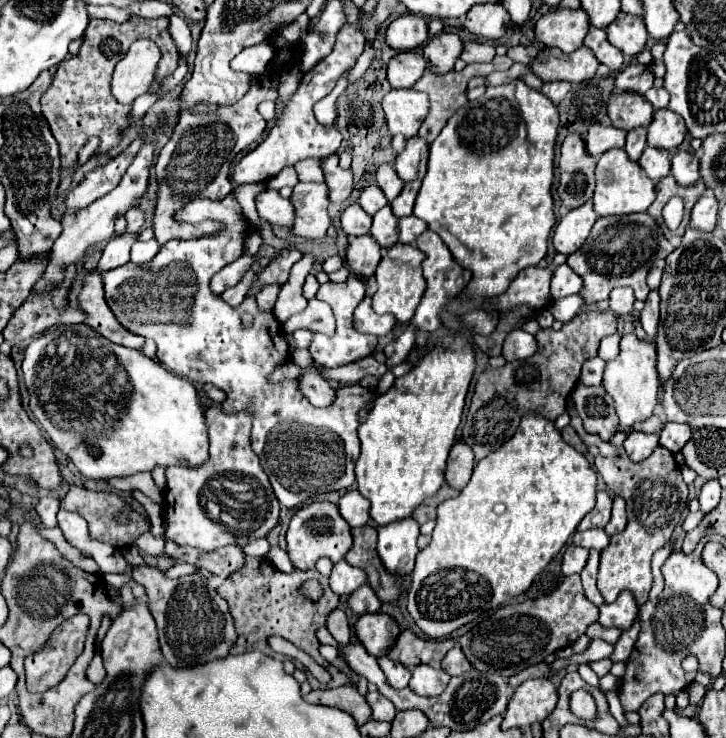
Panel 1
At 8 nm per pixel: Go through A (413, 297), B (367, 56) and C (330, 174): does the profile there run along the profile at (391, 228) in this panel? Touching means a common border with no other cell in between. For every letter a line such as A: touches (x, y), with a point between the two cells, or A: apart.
A: touches (391, 245)
B: apart
C: apart

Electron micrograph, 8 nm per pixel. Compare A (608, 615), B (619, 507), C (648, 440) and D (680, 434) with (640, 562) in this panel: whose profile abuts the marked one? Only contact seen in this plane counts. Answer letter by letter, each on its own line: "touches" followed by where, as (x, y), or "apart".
A: touches (620, 593)
B: touches (626, 514)
C: touches (637, 461)
D: touches (667, 449)

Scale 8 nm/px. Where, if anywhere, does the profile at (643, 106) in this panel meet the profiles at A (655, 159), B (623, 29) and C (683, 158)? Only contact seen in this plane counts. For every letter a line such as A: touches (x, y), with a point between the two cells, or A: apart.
A: apart
B: apart
C: apart

